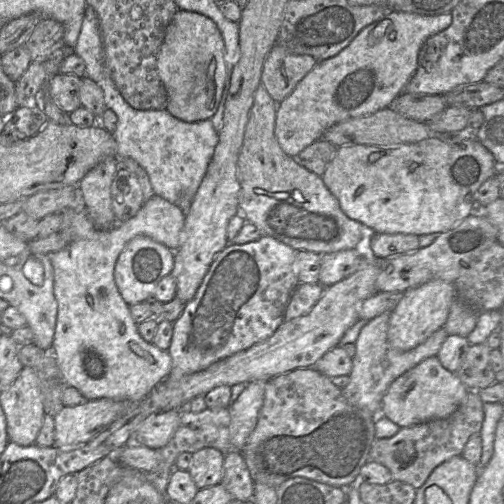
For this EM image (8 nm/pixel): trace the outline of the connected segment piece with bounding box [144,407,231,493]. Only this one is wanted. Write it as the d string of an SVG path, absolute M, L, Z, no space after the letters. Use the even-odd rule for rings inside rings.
M228 408L209 409L193 413L188 409L181 410L180 423L171 440L159 450L160 463L152 472L144 473L145 478L160 492L165 493L175 460L183 452L195 453L203 448L215 448L224 455L231 452L229 438L230 412Z

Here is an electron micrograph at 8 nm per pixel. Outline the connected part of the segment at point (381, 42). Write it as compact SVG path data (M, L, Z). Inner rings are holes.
M386 10L383 19L363 28L340 53L318 61L291 94L278 104L275 137L283 152L295 158L306 147L322 139L324 132L331 126L391 107L414 75L418 66L418 54L423 44L429 37L447 29L451 22L451 13L420 15Z

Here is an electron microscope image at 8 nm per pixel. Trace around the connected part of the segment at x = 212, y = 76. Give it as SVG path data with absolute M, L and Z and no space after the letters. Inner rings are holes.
M178 10L166 28L157 57L157 72L167 93L166 110L185 122L211 119L226 77L225 45L216 23L205 15Z

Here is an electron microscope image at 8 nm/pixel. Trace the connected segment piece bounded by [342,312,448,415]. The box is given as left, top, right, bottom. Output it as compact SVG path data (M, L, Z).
M385 312L370 320L360 331L355 343L356 354L352 358L349 384L342 389L345 399L353 406L380 415L382 400L391 383L420 362L437 354L448 334L444 327L435 331L426 341L407 351L394 349L388 342L388 326L391 312Z

